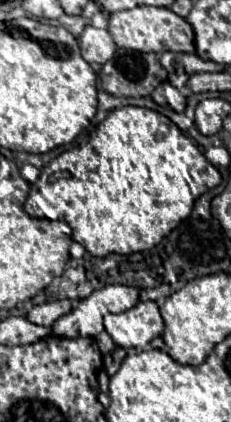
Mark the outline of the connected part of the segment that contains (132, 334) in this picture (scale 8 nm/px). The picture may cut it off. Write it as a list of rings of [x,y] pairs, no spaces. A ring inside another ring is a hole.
[[[141,302],[121,314],[107,314],[105,330],[121,348],[147,348],[163,332],[163,318],[155,302]]]

